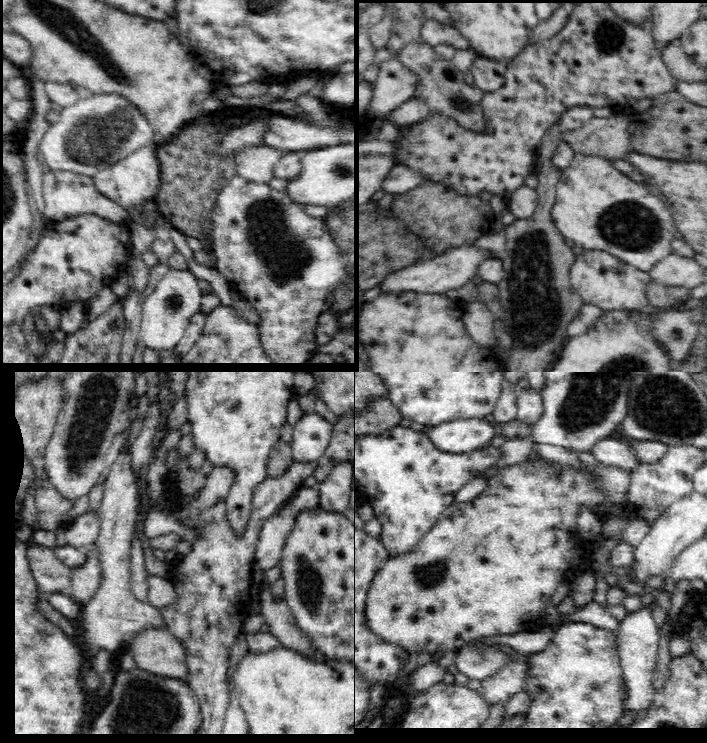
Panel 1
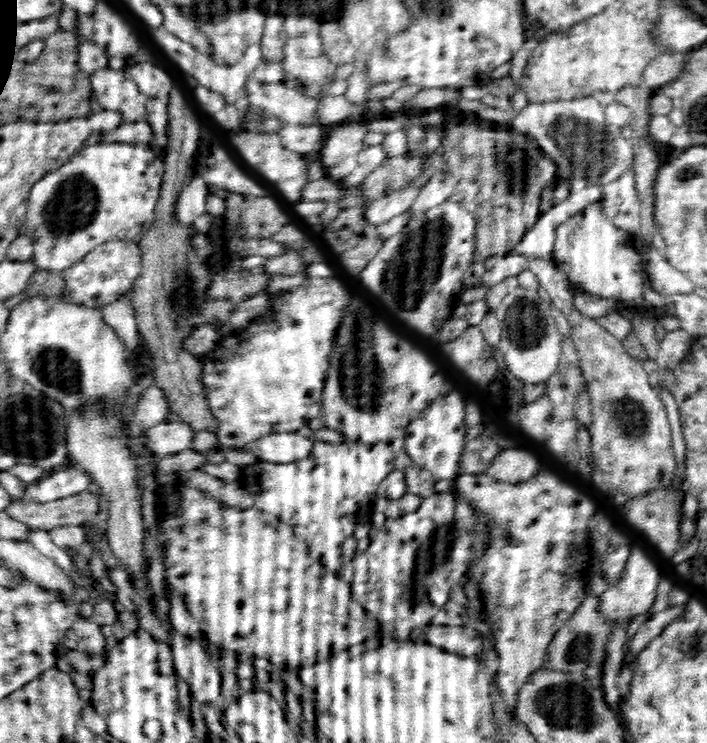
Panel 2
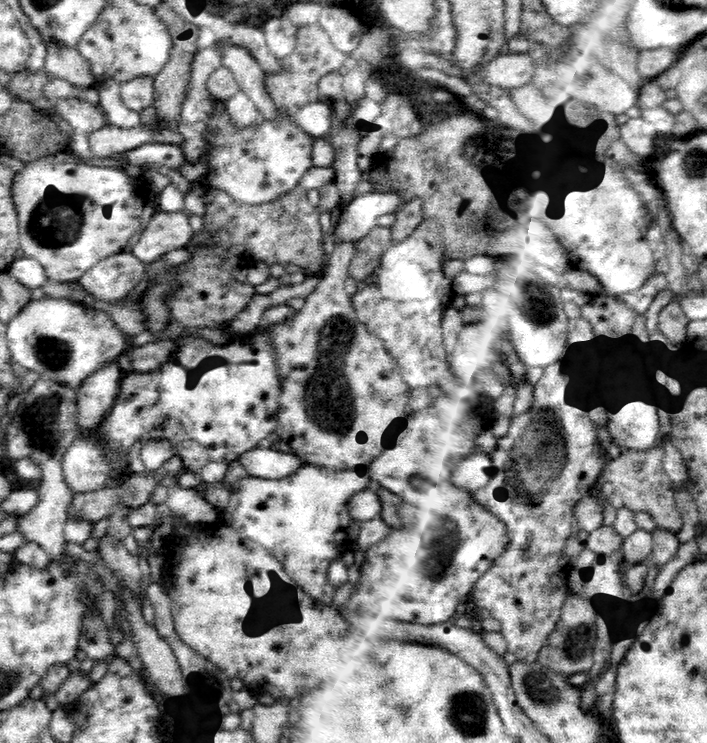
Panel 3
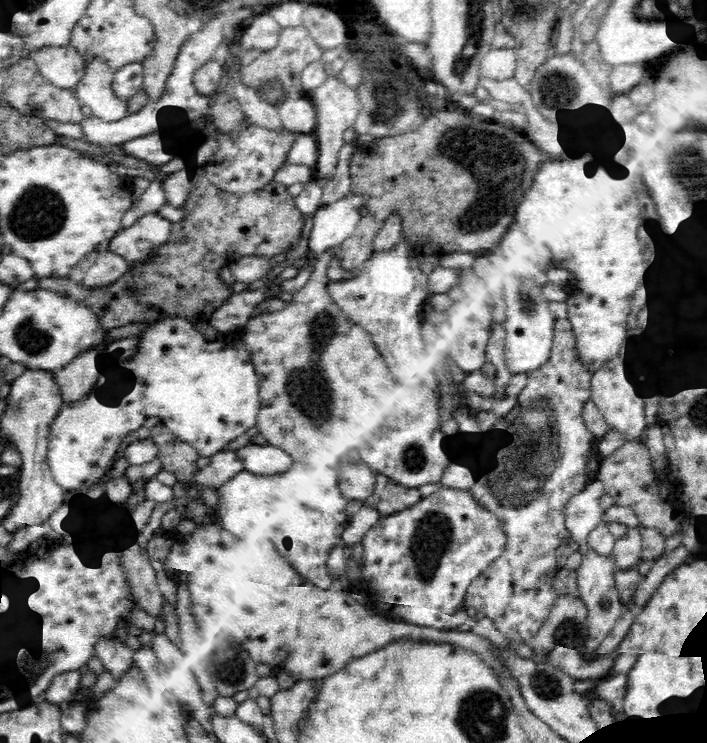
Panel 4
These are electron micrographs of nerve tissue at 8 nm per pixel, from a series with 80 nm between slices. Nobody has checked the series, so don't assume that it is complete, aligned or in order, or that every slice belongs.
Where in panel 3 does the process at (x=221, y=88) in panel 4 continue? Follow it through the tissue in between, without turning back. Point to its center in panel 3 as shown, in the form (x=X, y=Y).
(x=295, y=85)

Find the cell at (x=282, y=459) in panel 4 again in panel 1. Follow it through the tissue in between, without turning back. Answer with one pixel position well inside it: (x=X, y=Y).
(x=462, y=436)

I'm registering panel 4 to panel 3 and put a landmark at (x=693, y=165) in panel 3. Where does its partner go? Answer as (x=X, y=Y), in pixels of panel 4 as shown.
(x=682, y=165)

